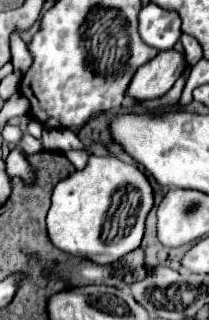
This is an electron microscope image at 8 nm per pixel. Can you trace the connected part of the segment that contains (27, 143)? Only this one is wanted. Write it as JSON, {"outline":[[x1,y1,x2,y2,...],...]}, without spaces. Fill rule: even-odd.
{"outline":[[25,134,23,140,21,140,21,148,23,148,27,154,37,154,37,152,43,150,43,142,37,140,37,138,33,138,33,136,29,136,29,134]]}

